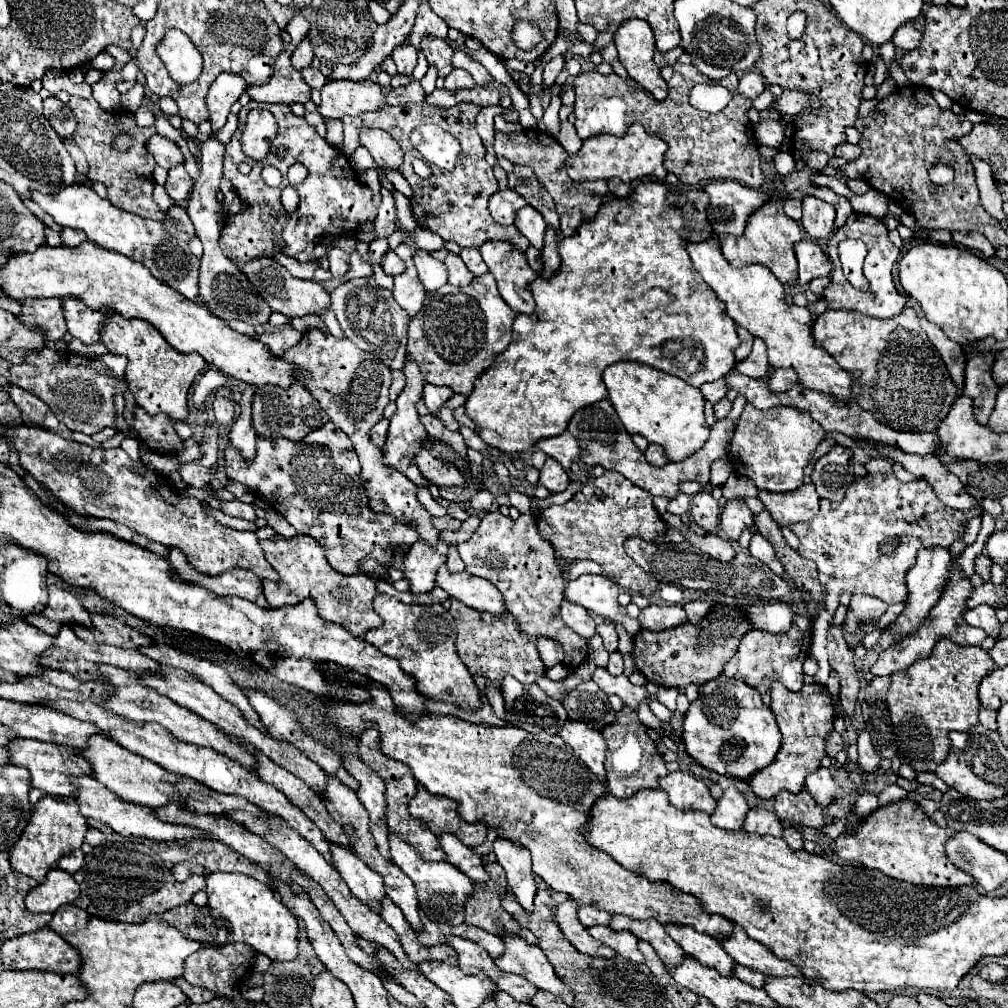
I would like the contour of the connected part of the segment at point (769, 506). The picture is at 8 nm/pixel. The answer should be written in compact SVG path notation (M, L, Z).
M802 484L800 488L784 494L772 494L768 490L760 490L758 498L764 502L766 510L780 526L788 526L794 522L808 522L816 516L820 508L820 496L812 484Z

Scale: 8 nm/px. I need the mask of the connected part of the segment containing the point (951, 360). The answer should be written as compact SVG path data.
M908 298L908 306L912 306L912 308L918 310L918 318L920 318L922 328L926 330L926 334L928 334L930 342L934 344L934 348L940 352L940 356L942 356L942 360L944 360L944 364L948 368L948 374L950 374L952 382L956 384L958 392L962 392L962 386L964 386L964 368L966 368L966 358L964 358L962 346L956 344L956 342L952 342L940 328L936 328L934 324L930 324L926 320L926 316L920 312L916 300Z

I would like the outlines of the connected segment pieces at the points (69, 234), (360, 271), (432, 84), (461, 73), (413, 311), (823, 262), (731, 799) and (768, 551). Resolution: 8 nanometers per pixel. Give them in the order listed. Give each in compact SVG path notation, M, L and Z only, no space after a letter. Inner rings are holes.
M62 228L60 238L62 238L62 244L66 244L66 246L76 246L76 244L82 244L86 240L84 232L76 232L72 228Z
M357 250L350 254L349 280L352 278L366 278L373 274L372 267L367 264L360 256Z
M430 66L430 68L428 68L428 72L426 72L426 76L420 80L420 84L422 84L422 88L424 88L424 92L426 92L426 94L434 92L434 88L436 88L436 78L438 78L436 68L434 68L434 66Z
M454 68L446 80L444 80L444 88L448 90L458 90L458 88L474 88L474 78L466 72L466 70L460 70L460 68Z
M408 264L404 274L398 274L394 278L394 290L392 290L396 302L408 312L410 318L414 318L418 314L418 310L422 308L424 302L424 288L420 288L420 280L416 276L416 268L412 264Z
M800 240L794 246L796 258L798 258L798 284L808 284L810 280L818 276L830 276L832 272L832 262L828 256L822 252L818 242L814 240Z
M728 788L724 790L724 796L718 800L718 806L712 814L712 824L730 832L738 832L742 830L746 812L748 812L748 804L744 794L738 788Z
M754 534L754 538L752 538L752 542L750 542L750 554L754 556L754 558L758 558L760 562L764 562L774 574L778 574L778 576L782 576L784 574L784 568L782 568L782 562L778 560L778 556L776 556L776 552L774 552L774 548L772 548L772 544L764 538L764 536L760 536L760 534Z

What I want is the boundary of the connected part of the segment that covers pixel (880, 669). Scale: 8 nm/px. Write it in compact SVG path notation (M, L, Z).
M954 564L952 568L952 576L950 576L950 582L946 584L938 604L932 608L932 612L928 614L928 618L916 628L916 632L912 632L908 638L902 638L898 642L894 642L892 646L888 646L880 656L878 660L874 662L874 666L870 668L870 672L874 676L892 676L894 672L900 672L900 670L906 670L910 664L914 664L916 660L920 658L928 658L934 644L942 638L948 638L952 640L954 644L960 644L960 646L980 646L986 638L986 634L980 630L980 628L972 628L970 624L966 624L964 620L964 612L966 612L966 598L968 598L968 592L972 592L972 584L966 576L962 576L962 572L958 570L958 566Z

